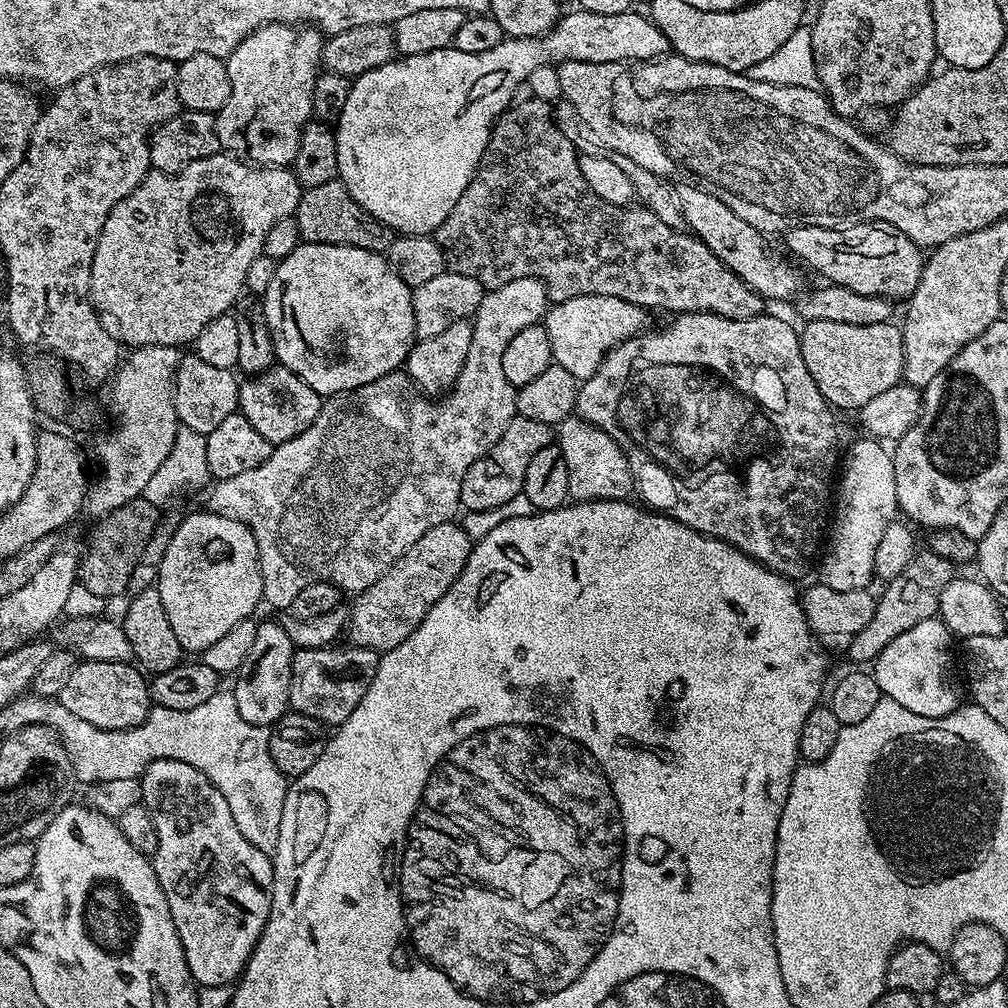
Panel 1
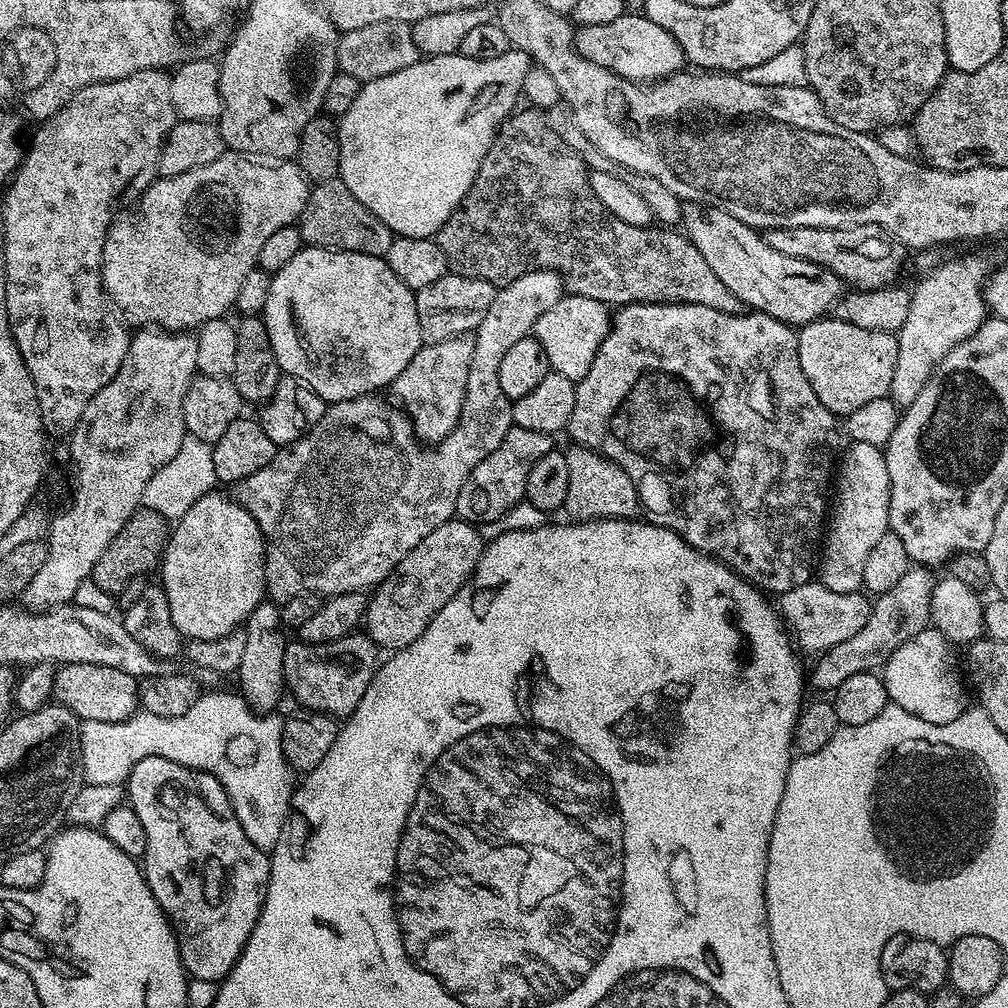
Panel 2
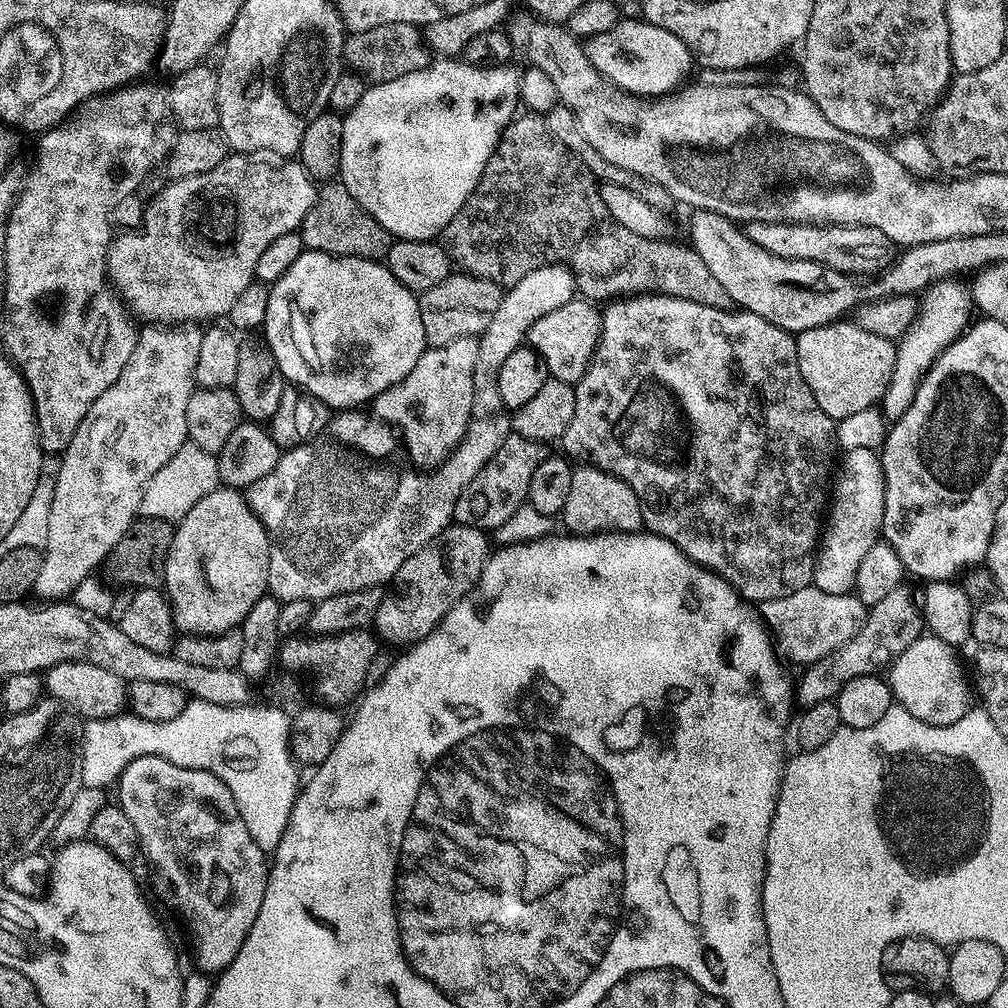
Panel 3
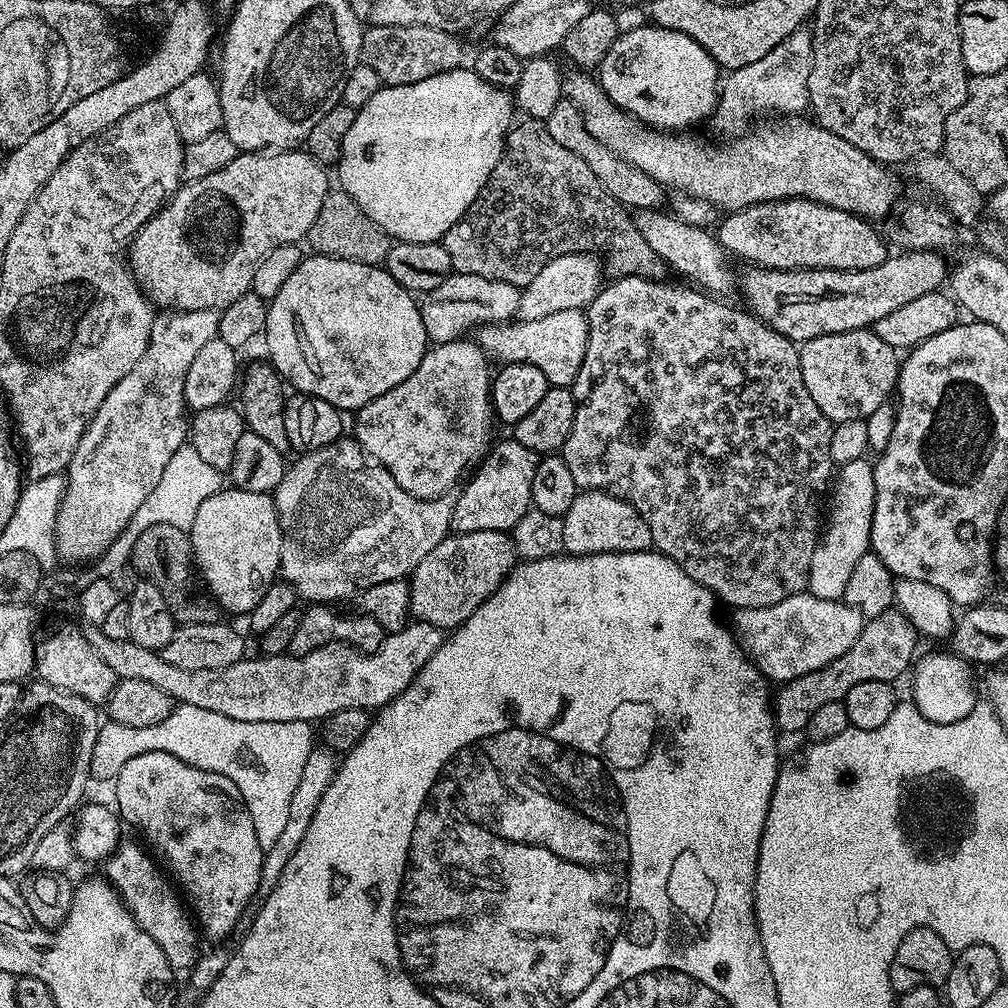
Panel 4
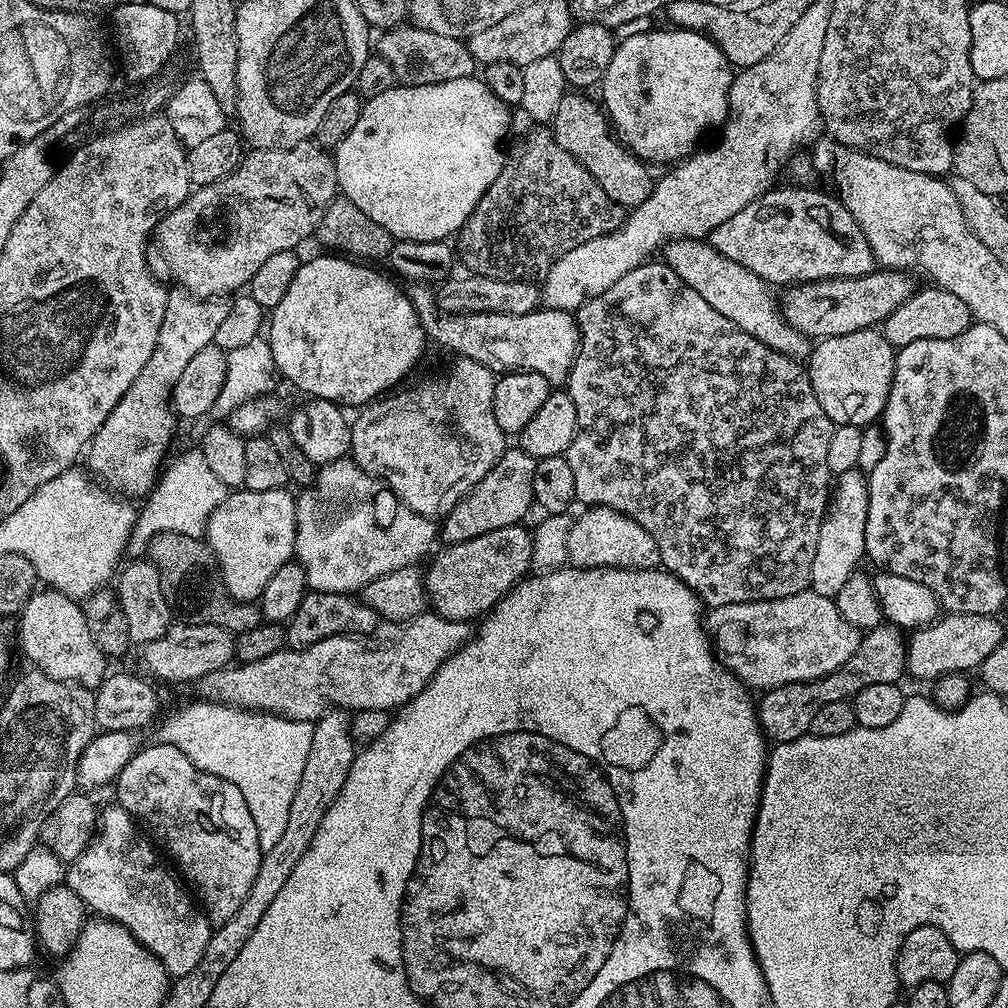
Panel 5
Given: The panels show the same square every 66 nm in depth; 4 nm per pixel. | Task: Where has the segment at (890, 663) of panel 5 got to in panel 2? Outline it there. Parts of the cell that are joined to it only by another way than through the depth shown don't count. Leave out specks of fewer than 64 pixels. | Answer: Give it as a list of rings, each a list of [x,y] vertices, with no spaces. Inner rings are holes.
[[[924,566],[909,567],[902,578],[898,578],[898,586],[890,586],[890,590],[879,593],[871,601],[870,618],[866,618],[866,626],[854,634],[854,638],[846,638],[846,642],[838,642],[838,646],[827,648],[815,657],[816,665],[810,668],[810,684],[817,688],[817,693],[828,694],[835,690],[839,684],[846,682],[850,674],[863,672],[876,672],[883,669],[894,650],[919,632],[929,627],[932,615],[930,614],[930,598],[934,576]]]

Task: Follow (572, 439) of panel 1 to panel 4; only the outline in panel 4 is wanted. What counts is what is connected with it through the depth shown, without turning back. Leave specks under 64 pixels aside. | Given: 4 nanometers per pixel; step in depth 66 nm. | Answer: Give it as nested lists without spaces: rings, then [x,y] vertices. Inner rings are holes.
[[[577,491],[570,510],[562,517],[563,551],[572,556],[589,556],[599,552],[646,552],[653,547],[650,526],[633,504],[609,492]]]

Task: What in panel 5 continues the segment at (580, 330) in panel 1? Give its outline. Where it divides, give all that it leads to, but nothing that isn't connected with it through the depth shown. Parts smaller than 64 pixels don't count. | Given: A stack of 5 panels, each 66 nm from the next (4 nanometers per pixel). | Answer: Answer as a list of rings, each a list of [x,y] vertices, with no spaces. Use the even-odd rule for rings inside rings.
[[[420,290],[420,293],[414,296],[414,303],[420,324],[424,328],[424,335],[429,341],[437,340],[442,347],[449,348],[456,356],[465,356],[474,362],[482,362],[497,369],[500,367],[500,370],[523,370],[542,374],[542,378],[546,378],[552,386],[560,386],[567,381],[572,363],[576,361],[576,351],[580,349],[580,328],[576,325],[576,318],[572,312],[540,306],[535,312],[526,314],[502,314],[501,312],[442,314],[436,307],[435,299],[424,292],[427,291]]]

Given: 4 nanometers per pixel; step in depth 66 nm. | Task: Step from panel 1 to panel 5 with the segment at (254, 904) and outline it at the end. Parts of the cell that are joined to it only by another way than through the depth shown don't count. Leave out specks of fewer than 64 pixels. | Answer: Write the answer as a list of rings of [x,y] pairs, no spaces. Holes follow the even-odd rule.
[[[153,742],[149,748],[141,747],[132,755],[122,774],[114,781],[115,788],[115,803],[125,808],[133,820],[147,829],[151,839],[172,855],[173,862],[180,867],[179,875],[196,887],[194,896],[208,923],[219,926],[230,922],[238,906],[242,906],[246,894],[250,894],[250,886],[254,886],[262,855],[258,846],[258,830],[254,826],[254,818],[250,818],[246,798],[242,798],[242,790],[238,790],[238,786],[226,778],[198,770],[198,766],[194,766],[194,762],[190,762],[182,750],[159,742]]]

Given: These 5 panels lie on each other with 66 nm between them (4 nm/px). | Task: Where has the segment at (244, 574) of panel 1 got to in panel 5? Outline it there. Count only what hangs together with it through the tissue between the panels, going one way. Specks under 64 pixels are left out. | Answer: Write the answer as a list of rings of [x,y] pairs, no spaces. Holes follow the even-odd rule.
[[[287,487],[274,490],[229,491],[228,497],[214,510],[208,520],[206,543],[212,549],[215,567],[220,567],[220,576],[224,579],[227,595],[235,600],[259,601],[262,590],[266,590],[266,582],[274,578],[284,564],[293,559],[296,546],[296,502],[293,493],[288,493]]]

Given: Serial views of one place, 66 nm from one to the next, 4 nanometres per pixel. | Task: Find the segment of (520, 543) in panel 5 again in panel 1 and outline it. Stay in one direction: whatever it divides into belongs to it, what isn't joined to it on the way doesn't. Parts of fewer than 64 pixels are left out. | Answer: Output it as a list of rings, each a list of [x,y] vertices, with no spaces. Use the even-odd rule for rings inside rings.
[[[456,522],[439,524],[426,530],[406,554],[402,554],[365,592],[359,593],[350,604],[350,619],[347,631],[352,632],[351,643],[357,648],[373,648],[377,654],[394,650],[426,618],[430,606],[441,600],[450,590],[466,566],[472,553],[474,541],[463,526]]]

